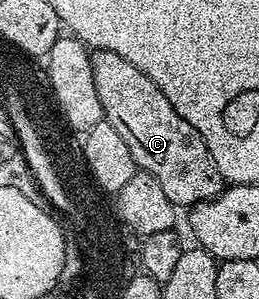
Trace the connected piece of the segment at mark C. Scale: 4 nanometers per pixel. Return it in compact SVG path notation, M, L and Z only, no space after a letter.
M94 49L89 59L91 72L95 76L95 90L99 92L99 104L103 104L104 121L110 122L119 136L123 136L127 148L131 148L131 156L138 171L155 176L163 192L167 192L167 200L171 200L178 208L192 208L219 196L226 189L227 183L215 168L211 152L207 152L207 144L203 144L203 136L199 136L199 132L191 128L191 124L187 124L187 120L183 120L175 108L171 108L171 100L159 92L155 80L151 80L151 76L143 76L143 72L139 72L131 60L123 60L123 56L115 56L115 52L110 50Z

